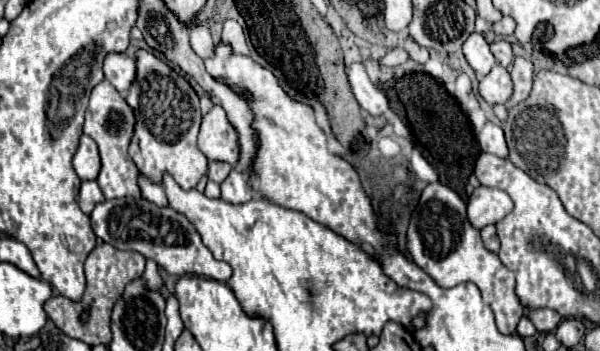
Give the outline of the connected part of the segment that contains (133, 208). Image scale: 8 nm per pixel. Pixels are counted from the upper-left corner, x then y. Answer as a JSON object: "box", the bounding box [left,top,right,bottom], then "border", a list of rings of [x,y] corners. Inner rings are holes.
{"box":[90,198,232,282],"border":[[[116,198],[100,202],[90,214],[94,234],[118,250],[140,252],[146,260],[154,260],[168,274],[198,274],[212,280],[226,282],[232,274],[226,262],[214,260],[212,252],[202,244],[196,228],[186,216],[174,212],[170,206],[154,206],[146,198]]]}

